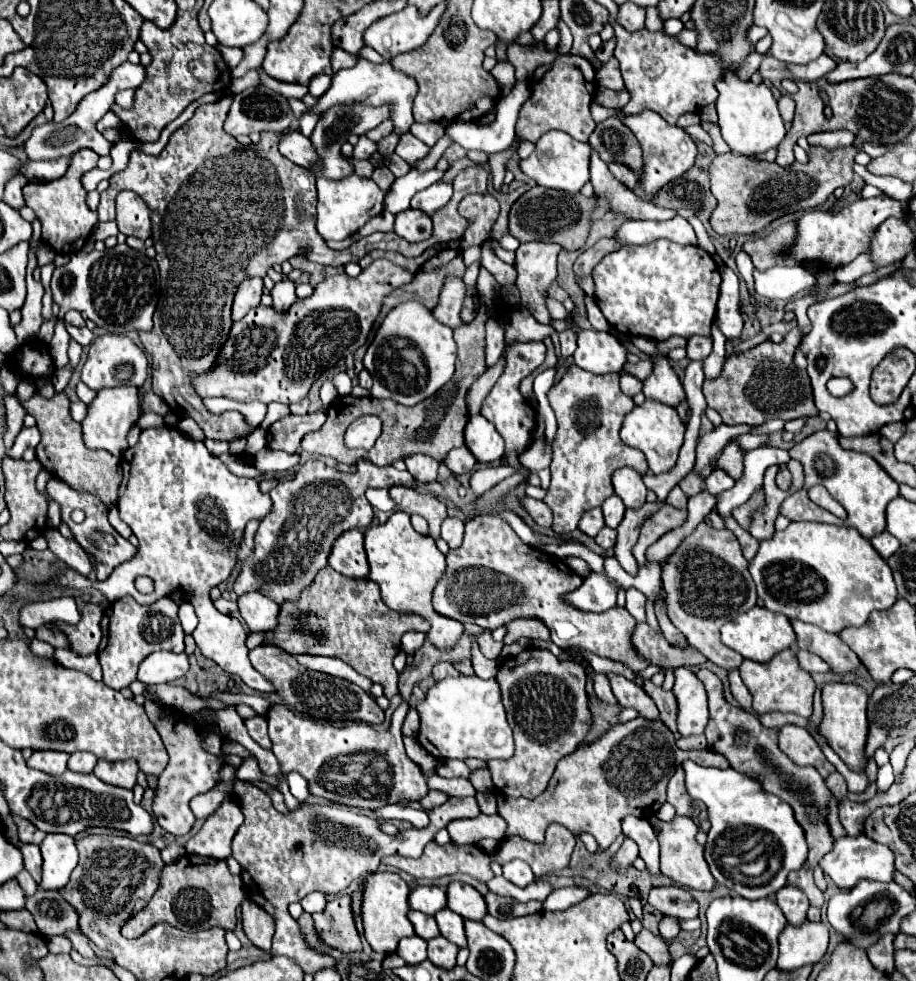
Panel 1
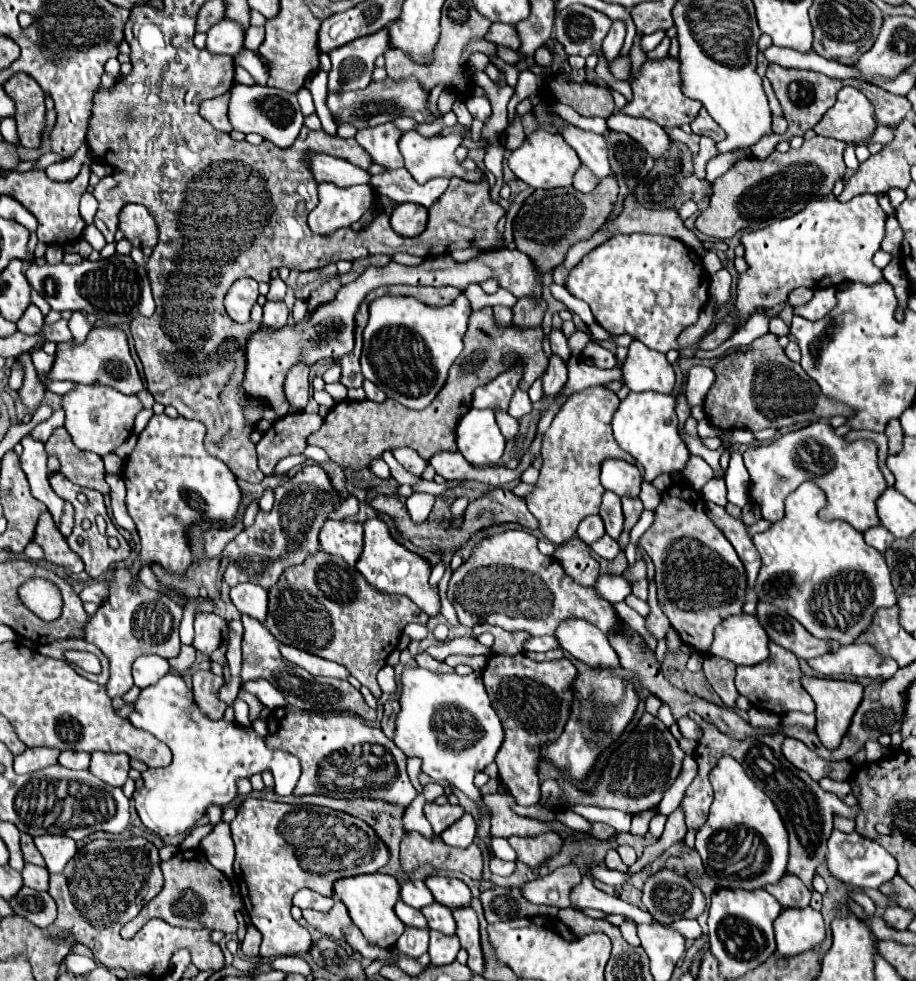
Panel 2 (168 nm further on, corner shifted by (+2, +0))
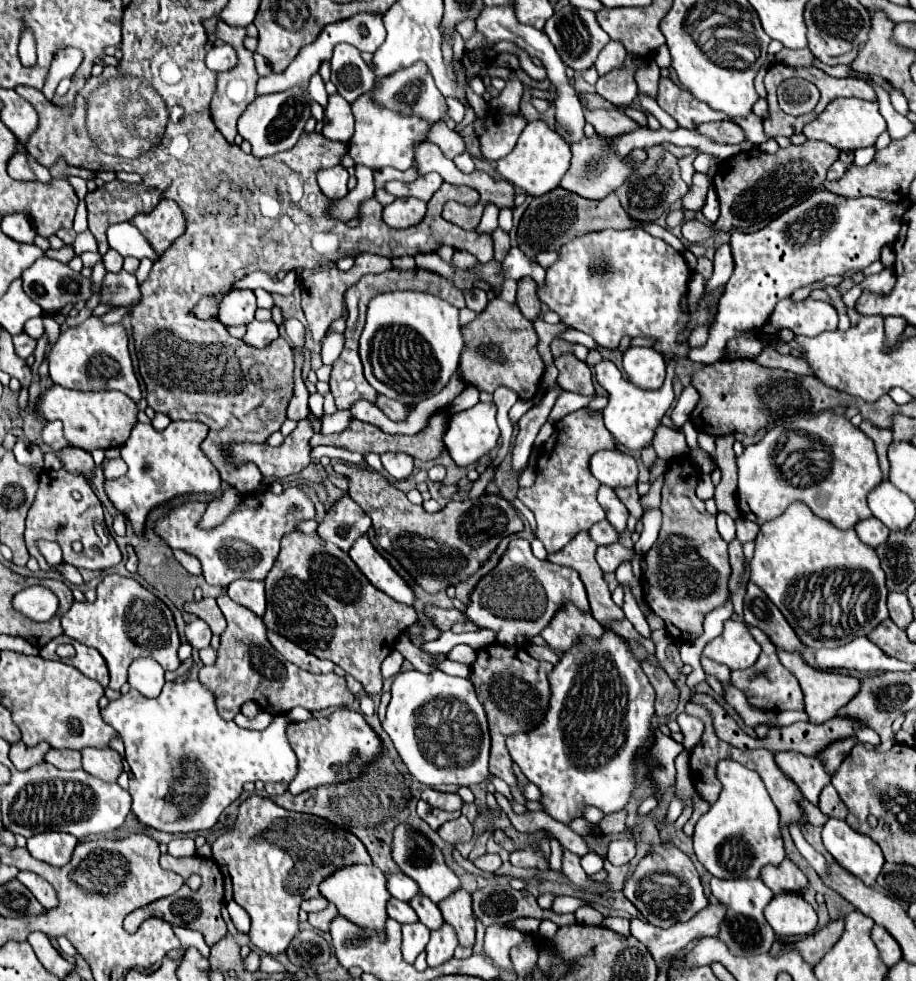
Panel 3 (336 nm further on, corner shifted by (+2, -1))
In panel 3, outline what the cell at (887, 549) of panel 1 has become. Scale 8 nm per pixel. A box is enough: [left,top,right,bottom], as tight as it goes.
[855,517,889,547]

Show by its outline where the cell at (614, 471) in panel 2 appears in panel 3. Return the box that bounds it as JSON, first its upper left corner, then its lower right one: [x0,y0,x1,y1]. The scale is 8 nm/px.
[591,451,637,489]

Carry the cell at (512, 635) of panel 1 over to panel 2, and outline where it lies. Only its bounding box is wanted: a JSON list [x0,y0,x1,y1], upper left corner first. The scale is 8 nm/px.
[473,624,529,654]

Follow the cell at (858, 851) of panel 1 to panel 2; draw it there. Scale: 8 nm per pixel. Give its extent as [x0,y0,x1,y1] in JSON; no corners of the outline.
[827,828,897,888]

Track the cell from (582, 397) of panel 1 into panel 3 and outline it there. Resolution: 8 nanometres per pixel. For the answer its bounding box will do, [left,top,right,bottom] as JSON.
[517,409,617,553]

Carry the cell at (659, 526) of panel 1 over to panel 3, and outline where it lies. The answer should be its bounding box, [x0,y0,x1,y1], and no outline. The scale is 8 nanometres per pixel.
[643,459,731,643]

